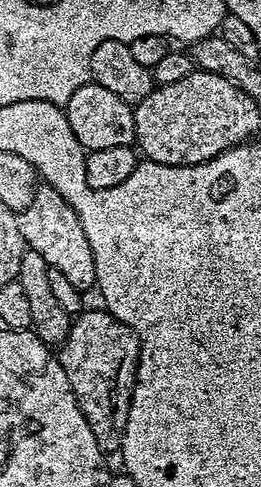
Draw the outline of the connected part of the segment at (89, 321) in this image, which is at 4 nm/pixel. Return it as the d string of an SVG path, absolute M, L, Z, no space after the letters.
M88 308L72 320L70 335L57 356L97 443L104 451L111 451L118 450L123 443L135 376L139 370L141 342L128 325L118 321L106 308L98 308Z

